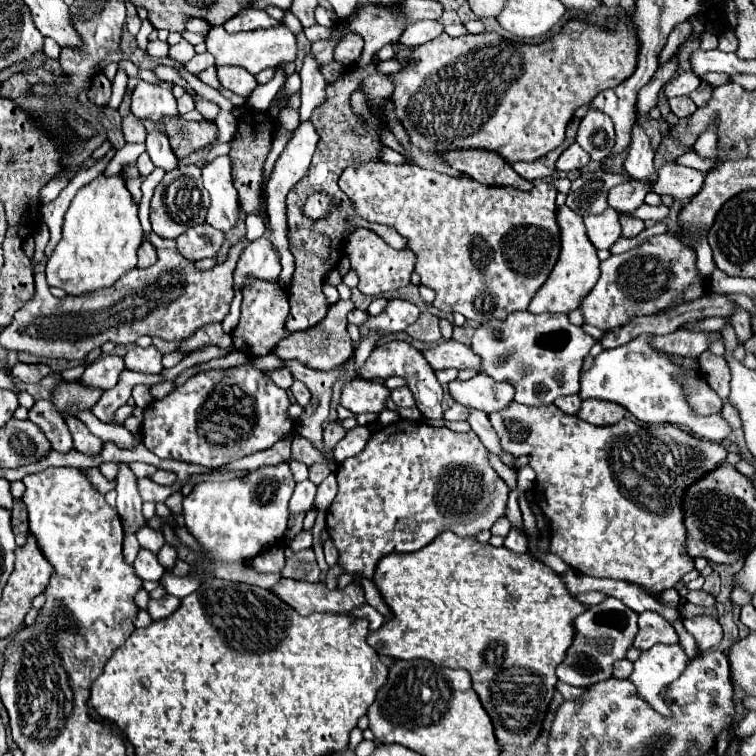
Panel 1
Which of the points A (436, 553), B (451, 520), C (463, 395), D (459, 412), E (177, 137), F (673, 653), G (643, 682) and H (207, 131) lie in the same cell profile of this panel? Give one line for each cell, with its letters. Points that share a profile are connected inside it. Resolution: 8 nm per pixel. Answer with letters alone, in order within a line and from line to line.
A
B
C
D
E H
F G

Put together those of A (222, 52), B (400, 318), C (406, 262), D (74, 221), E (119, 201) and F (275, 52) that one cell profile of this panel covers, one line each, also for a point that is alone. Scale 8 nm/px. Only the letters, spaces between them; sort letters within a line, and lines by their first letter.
A F
B
C
D E

